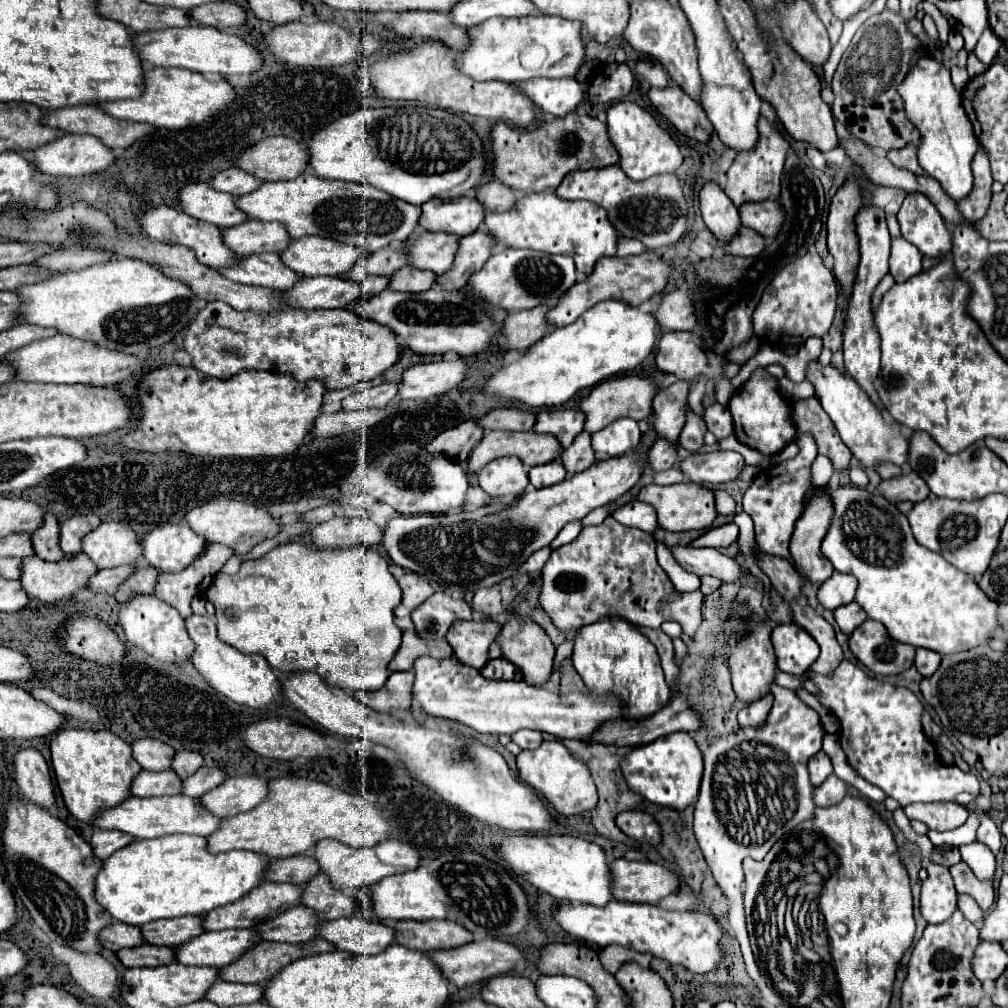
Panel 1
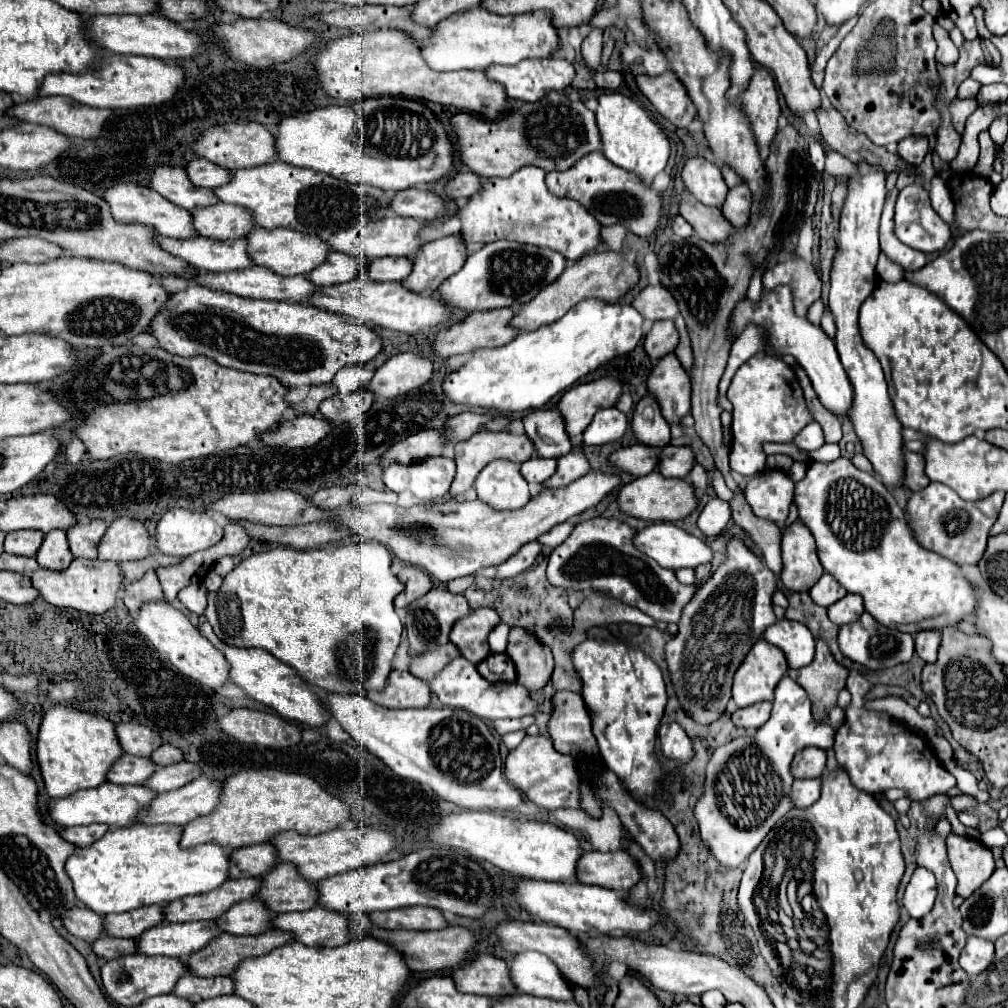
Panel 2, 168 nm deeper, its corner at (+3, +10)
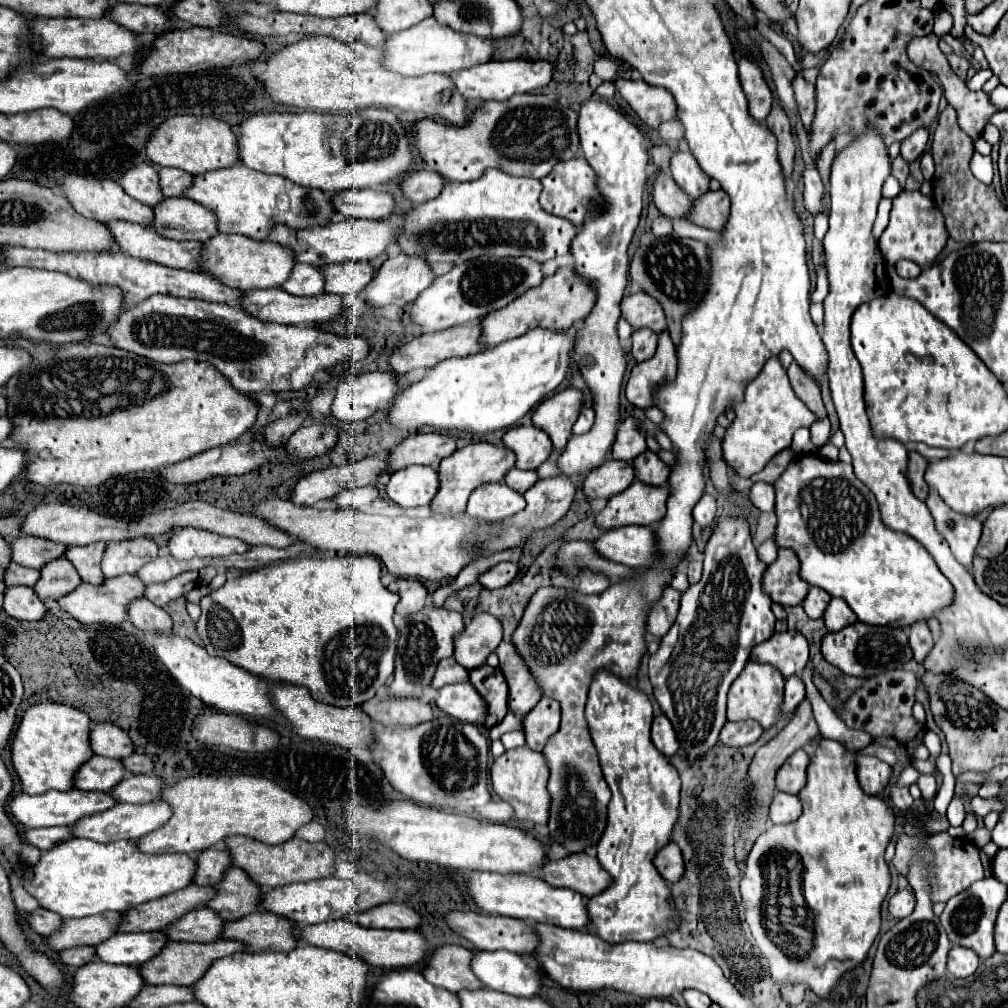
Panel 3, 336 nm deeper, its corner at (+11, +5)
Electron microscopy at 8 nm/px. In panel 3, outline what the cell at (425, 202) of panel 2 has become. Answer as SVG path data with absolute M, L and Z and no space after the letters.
M347 189L333 195L339 213L359 219L387 219L395 209L395 197L377 189Z

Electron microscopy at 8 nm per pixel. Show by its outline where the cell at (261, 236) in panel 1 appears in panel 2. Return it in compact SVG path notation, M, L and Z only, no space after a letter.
M215 204L191 210L193 228L197 236L205 236L211 240L229 240L229 238L245 238L249 230L253 230L253 220L249 210L233 204Z

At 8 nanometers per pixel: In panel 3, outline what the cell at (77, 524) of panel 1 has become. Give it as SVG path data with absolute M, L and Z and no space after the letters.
M89 543L83 547L67 547L65 557L73 563L77 573L81 575L83 581L87 583L101 583L105 577L99 569L101 557L105 551L105 543Z

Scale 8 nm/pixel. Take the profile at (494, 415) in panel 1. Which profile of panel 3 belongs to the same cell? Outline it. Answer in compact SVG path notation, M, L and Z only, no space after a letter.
M417 433L417 435L411 435L403 443L399 443L395 449L391 449L389 471L395 473L395 471L399 471L403 467L409 467L413 463L428 465L433 469L438 469L441 459L445 455L451 455L455 449L457 449L457 437L449 437L447 433Z

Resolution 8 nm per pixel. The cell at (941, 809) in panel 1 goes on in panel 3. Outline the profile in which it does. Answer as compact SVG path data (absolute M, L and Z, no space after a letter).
M973 797L969 801L969 809L971 813L975 813L977 817L985 817L989 811L997 811L1001 813L1005 809L1005 803L1001 799L981 799L981 797Z

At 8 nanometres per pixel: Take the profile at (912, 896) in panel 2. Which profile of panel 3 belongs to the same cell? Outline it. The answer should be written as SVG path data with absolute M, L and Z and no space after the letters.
M899 889L891 899L889 899L889 913L895 919L903 919L909 917L913 913L915 907L915 895L909 889Z

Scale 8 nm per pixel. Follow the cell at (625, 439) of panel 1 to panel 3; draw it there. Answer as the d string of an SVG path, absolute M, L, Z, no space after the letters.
M583 407L577 423L573 425L573 433L575 435L583 435L593 427L593 423L595 423L595 411L591 407Z

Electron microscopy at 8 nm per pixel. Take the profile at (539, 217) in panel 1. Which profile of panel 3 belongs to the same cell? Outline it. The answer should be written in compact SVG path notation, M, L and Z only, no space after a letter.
M485 171L481 179L467 181L467 183L453 183L449 181L439 197L431 199L429 203L415 205L403 223L403 233L397 239L401 249L409 255L425 255L427 261L451 261L461 263L467 259L475 259L481 255L495 255L495 257L521 257L527 255L539 263L555 259L559 255L567 255L571 249L571 241L577 235L577 227L567 219L555 217L541 209L539 196L542 191L541 181L533 177L513 177L505 175L503 171Z

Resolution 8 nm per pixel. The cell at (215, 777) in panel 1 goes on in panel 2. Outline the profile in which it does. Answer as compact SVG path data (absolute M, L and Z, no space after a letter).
M183 760L183 762L177 762L173 766L157 768L155 774L145 780L143 786L151 788L153 792L167 792L167 790L177 790L177 788L185 786L187 782L195 780L197 776L201 776L199 766Z

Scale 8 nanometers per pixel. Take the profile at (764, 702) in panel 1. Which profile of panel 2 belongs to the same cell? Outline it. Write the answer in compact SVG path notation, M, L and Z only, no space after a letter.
M759 702L757 706L747 706L741 710L735 710L731 714L731 720L737 728L745 728L745 730L757 730L759 726L763 726L769 720L771 714L771 704L767 702Z

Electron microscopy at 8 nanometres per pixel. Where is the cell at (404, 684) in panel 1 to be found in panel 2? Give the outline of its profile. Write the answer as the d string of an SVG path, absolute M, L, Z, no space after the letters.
M393 670L381 692L369 692L367 698L385 708L427 708L431 702L429 684L411 672Z

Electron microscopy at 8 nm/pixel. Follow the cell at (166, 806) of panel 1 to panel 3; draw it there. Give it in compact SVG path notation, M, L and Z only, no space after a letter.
M47 791L43 795L15 795L13 801L9 803L11 815L23 823L27 829L35 829L35 827L53 827L53 825L65 825L71 827L77 821L81 821L83 817L101 813L111 809L113 805L117 805L117 799L113 799L111 793L103 793L103 791Z

